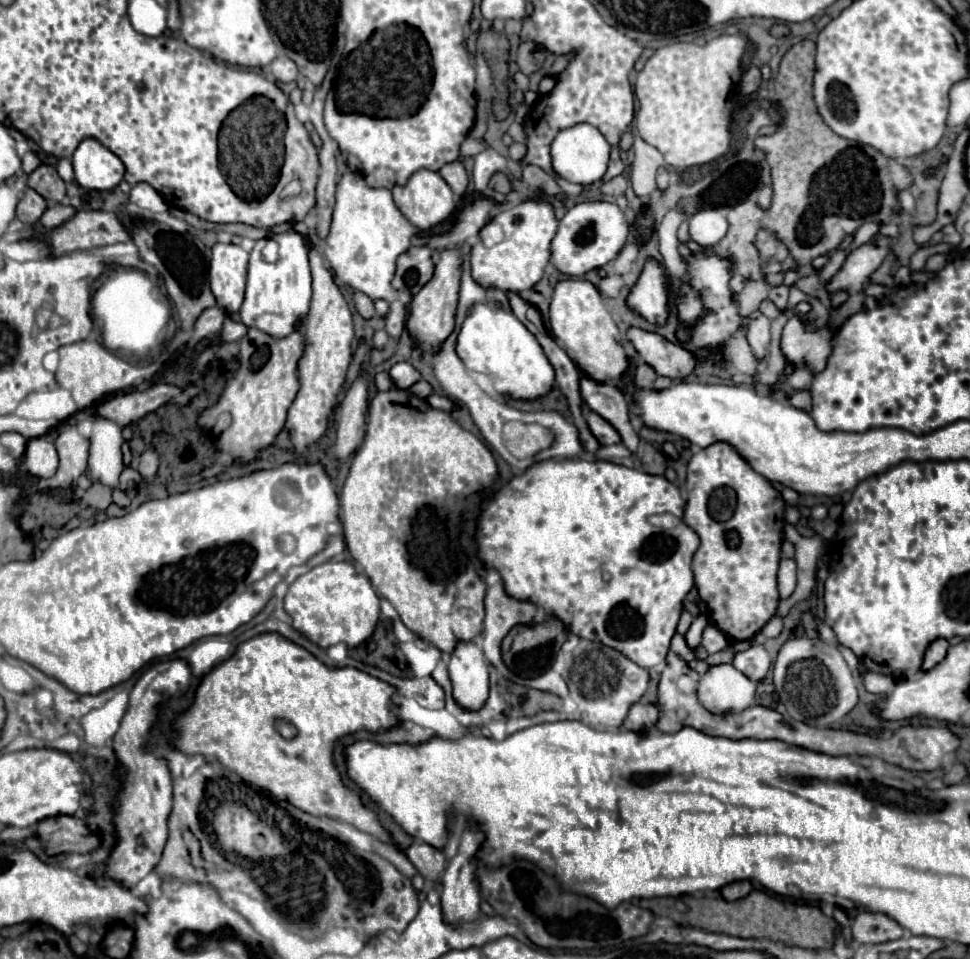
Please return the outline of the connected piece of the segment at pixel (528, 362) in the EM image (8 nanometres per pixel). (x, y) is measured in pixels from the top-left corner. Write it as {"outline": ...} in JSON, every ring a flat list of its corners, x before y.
{"outline":[[477,303,471,307,457,337,457,353,471,371,485,373,499,395,511,399,533,401,551,393,555,385,555,371,535,335,511,311,501,309,499,303]]}

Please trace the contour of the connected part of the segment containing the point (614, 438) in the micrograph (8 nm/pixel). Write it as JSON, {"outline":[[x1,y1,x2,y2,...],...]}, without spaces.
{"outline":[[589,411,587,415,587,423,589,423,589,429,591,433,599,439,601,445,615,445,615,443,621,443,621,437,617,435,617,431,597,413]]}

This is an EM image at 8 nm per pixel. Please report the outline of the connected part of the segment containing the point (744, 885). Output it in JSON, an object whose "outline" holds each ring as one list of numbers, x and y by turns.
{"outline":[[735,881,735,883,729,883,729,885,721,887,721,895,723,895,723,899,727,899,727,901,735,901,735,899,741,899,741,897,749,895,751,889,753,889,753,887,751,887,749,881]]}

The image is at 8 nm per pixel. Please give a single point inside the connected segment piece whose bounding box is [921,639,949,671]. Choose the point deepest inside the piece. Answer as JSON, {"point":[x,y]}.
{"point":[935,652]}

